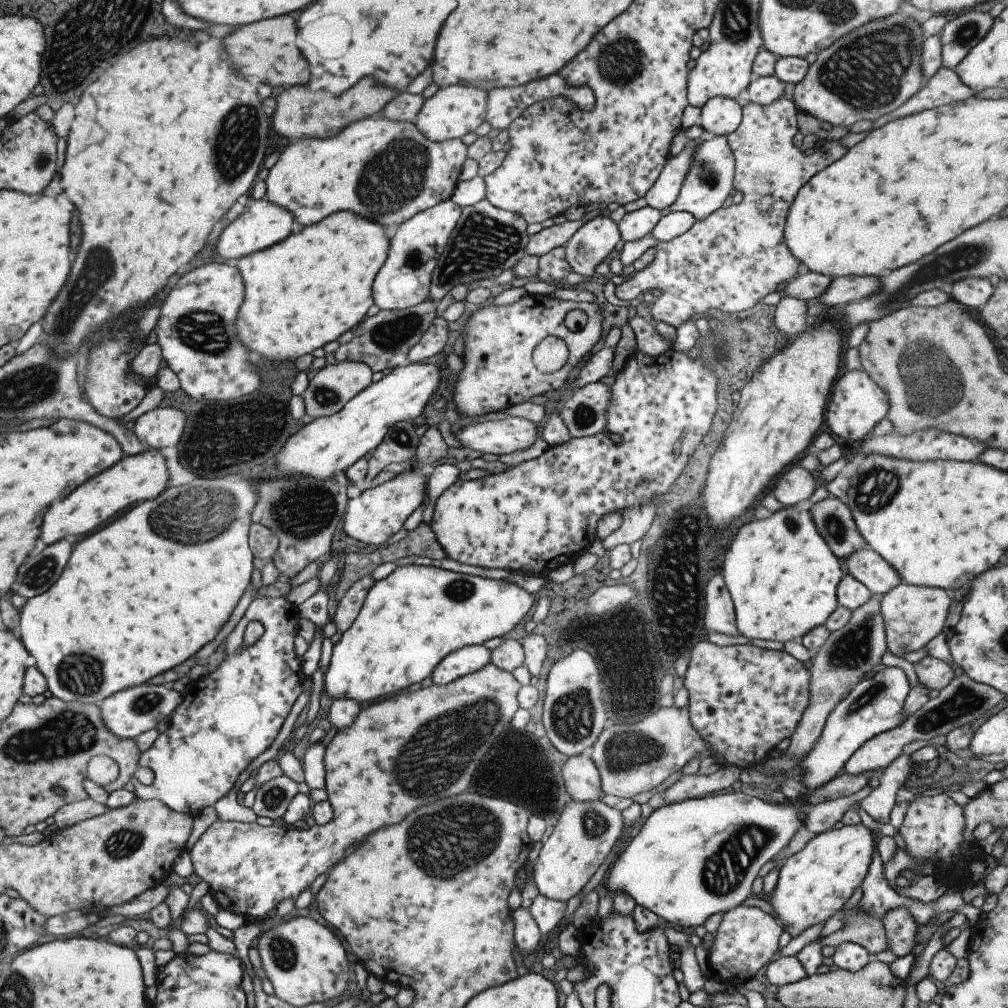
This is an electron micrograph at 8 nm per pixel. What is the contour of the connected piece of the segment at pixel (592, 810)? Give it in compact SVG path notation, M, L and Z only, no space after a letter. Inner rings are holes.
M601 800L567 802L533 863L533 884L539 895L565 902L578 894L603 864L623 826L621 812Z

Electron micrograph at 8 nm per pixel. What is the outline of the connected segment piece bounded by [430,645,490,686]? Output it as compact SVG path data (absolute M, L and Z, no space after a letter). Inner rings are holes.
M483 645L463 646L447 654L443 660L433 668L431 676L432 684L443 686L451 680L465 676L483 668L490 662L490 651Z

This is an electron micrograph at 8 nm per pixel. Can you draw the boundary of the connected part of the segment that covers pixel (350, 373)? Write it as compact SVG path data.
M341 361L316 370L301 394L305 412L314 419L339 412L348 400L372 383L371 373L372 370L359 361Z

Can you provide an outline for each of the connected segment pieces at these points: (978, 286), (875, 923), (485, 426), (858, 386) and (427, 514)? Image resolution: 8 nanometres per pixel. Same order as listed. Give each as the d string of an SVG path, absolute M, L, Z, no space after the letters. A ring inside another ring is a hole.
M967 277L950 285L947 293L963 308L974 308L975 310L988 301L992 287L988 279Z
M845 905L840 911L839 919L843 920L843 928L825 936L825 940L819 940L819 944L831 944L836 947L842 942L852 942L862 946L871 956L887 951L882 922L869 914L865 916L861 910L849 905Z
M501 417L501 420L475 422L463 427L455 438L461 447L501 456L527 450L537 438L537 426L522 417Z
M862 369L849 370L834 380L831 398L825 409L824 429L838 440L859 440L873 430L873 426L884 418L889 410L889 400L885 392L865 374Z
M439 464L428 474L426 482L426 498L424 510L421 512L421 520L430 523L433 507L437 497L448 486L458 479L458 468L451 464Z

